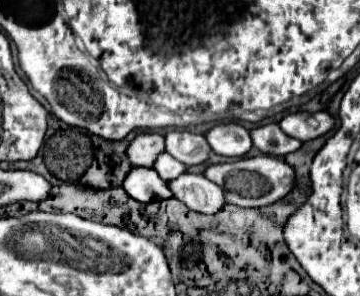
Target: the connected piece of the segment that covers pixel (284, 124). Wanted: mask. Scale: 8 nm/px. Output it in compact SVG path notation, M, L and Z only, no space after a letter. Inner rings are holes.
M297 111L297 113L285 115L279 121L279 127L289 137L295 137L299 141L309 141L309 139L315 139L315 137L327 133L329 129L333 129L333 123L335 123L333 117L327 115L325 111L317 111L317 113Z

